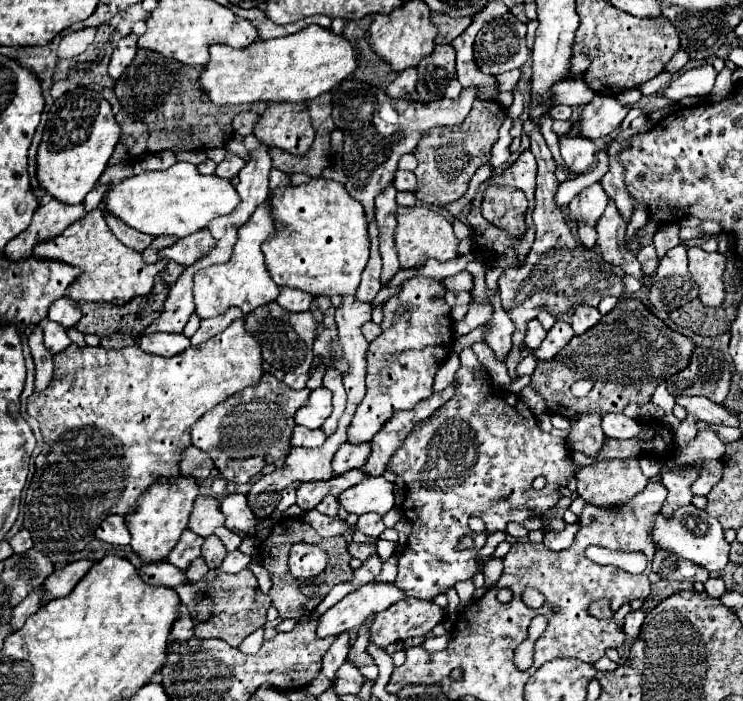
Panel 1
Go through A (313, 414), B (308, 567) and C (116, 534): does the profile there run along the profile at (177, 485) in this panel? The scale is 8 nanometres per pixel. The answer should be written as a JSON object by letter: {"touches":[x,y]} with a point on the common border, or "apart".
{"A":"apart","B":"apart","C":{"touches":[127,528]}}

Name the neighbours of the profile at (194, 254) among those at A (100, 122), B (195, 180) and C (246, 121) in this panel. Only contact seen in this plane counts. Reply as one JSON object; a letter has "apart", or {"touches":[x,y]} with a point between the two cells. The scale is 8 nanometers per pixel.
{"A":"apart","B":{"touches":[193,233]},"C":"apart"}

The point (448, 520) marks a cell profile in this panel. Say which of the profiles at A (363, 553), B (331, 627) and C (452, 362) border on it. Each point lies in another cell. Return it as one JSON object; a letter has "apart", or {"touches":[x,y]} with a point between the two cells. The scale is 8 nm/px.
{"A":"apart","B":{"touches":[400,589]},"C":{"touches":[454,373]}}

